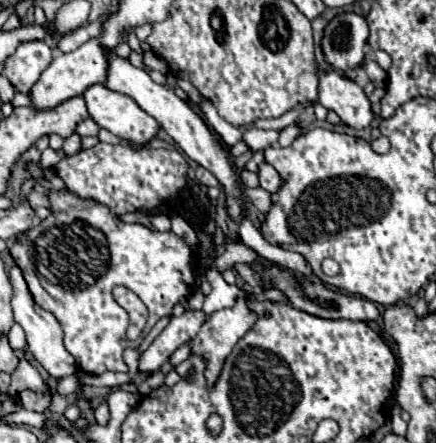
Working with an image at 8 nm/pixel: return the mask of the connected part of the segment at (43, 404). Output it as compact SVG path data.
M25 389L19 393L19 401L25 409L29 411L37 411L37 413L45 413L51 405L51 395L45 395L45 393L37 393L37 391L31 391L31 389Z

